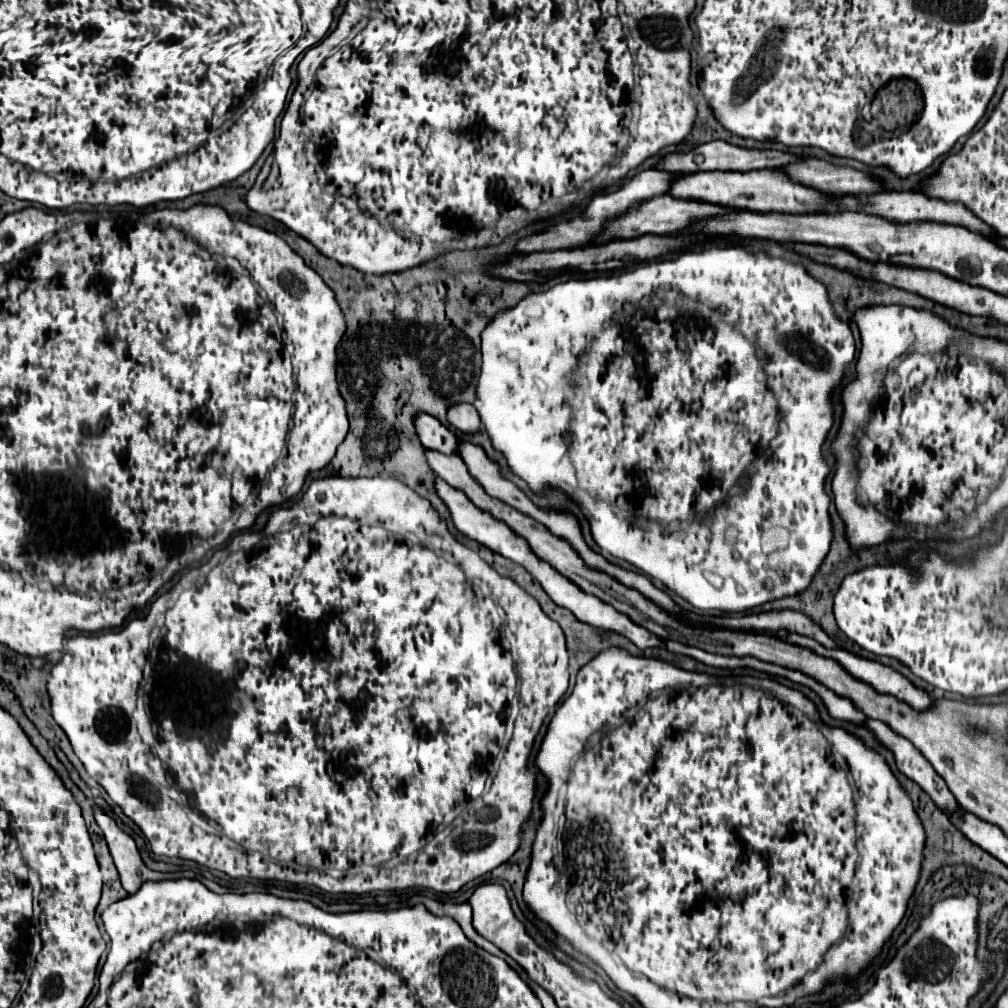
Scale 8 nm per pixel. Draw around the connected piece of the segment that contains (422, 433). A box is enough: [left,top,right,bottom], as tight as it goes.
[415,414,461,456]

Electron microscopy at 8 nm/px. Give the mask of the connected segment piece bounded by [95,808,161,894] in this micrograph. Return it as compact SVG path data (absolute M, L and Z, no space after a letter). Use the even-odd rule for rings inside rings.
M95 808L95 820L103 830L103 836L111 850L113 862L121 876L121 884L129 894L135 894L143 882L161 878L159 872L149 870L145 866L135 840L129 834L125 834L123 830L119 830L119 826L107 814L103 814L101 808Z

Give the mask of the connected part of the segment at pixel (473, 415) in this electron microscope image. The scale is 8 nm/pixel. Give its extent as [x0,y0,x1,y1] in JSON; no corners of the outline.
[447,404,481,432]

